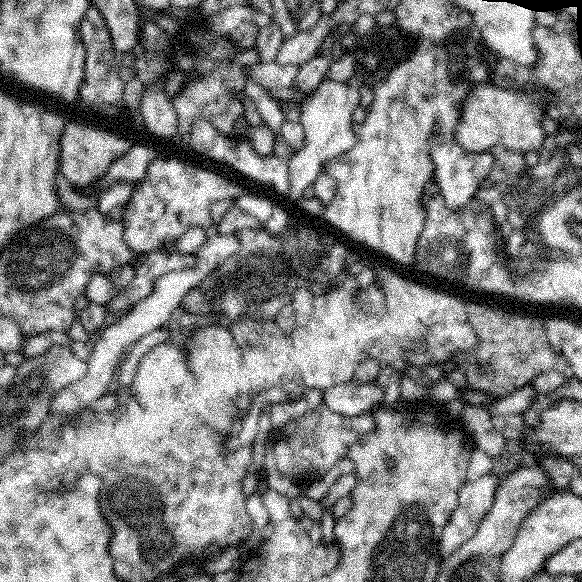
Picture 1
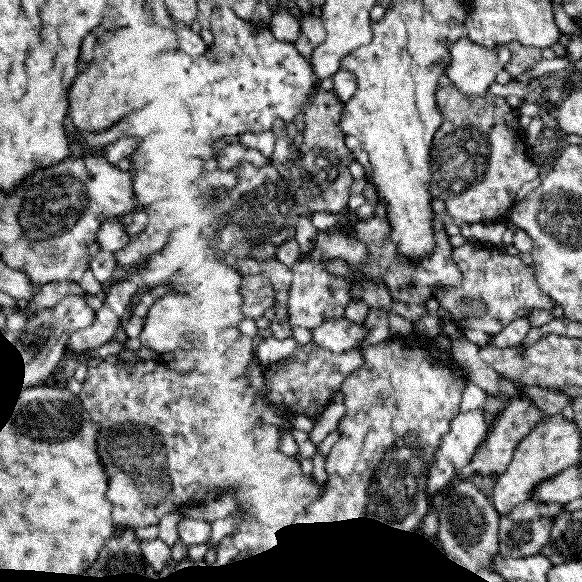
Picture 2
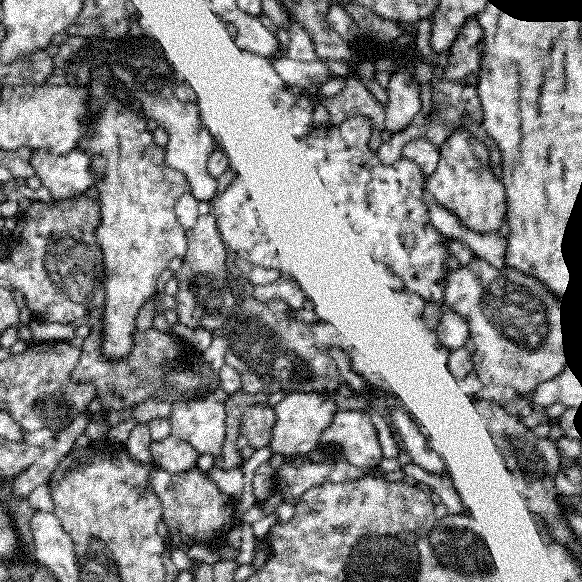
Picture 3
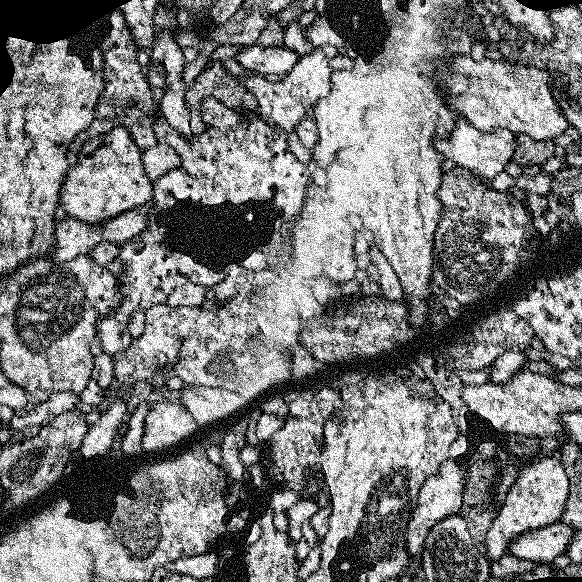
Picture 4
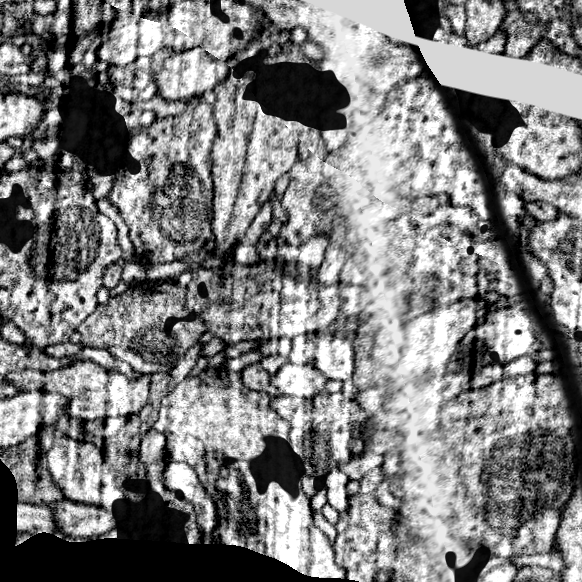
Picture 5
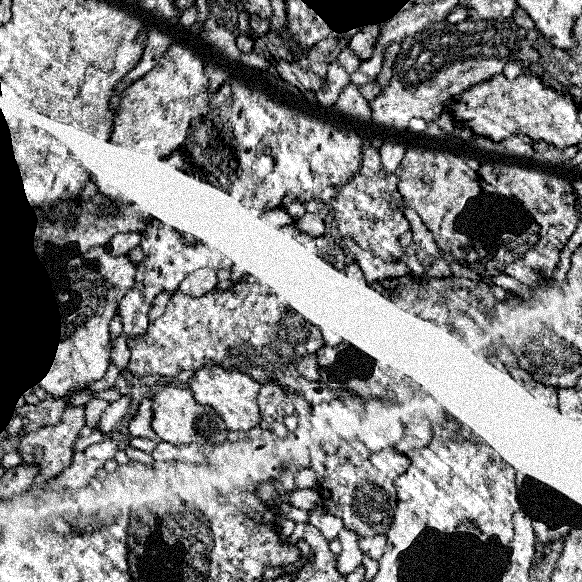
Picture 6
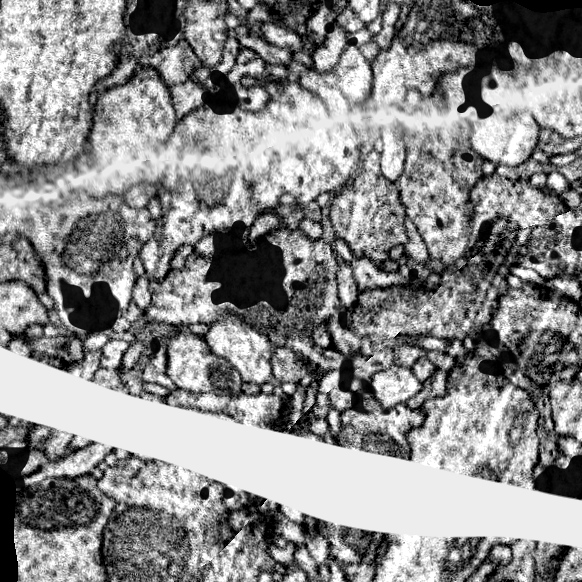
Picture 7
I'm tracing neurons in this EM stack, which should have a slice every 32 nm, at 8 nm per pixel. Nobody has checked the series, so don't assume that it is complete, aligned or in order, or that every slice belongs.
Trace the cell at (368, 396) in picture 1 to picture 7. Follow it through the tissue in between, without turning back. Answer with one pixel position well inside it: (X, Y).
(393, 386)

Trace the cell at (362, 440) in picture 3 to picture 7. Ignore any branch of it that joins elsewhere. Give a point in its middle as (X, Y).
(192, 366)

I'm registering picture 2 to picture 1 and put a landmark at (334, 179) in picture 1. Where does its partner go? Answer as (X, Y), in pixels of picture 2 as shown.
(353, 72)

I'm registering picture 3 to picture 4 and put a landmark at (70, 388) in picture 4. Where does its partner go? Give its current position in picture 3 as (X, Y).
(493, 381)

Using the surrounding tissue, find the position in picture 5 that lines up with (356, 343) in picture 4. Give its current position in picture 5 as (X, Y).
(280, 310)

